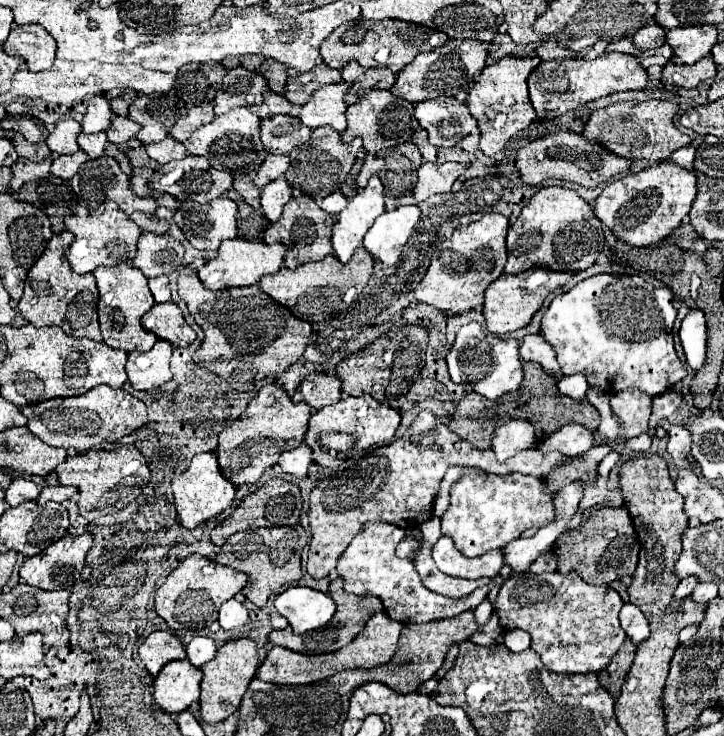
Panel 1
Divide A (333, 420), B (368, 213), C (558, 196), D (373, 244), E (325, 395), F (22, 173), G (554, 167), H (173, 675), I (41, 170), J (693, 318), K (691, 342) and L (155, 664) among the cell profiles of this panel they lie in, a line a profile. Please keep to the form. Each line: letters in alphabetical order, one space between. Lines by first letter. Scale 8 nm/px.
A
B
C
D
E
F I
G
H
J K
L

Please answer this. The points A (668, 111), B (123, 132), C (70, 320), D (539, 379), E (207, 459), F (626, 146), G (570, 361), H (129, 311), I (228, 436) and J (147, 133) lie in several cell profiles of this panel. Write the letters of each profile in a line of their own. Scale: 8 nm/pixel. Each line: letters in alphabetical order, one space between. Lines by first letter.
A F
B
C
D
E
G
H
I
J

